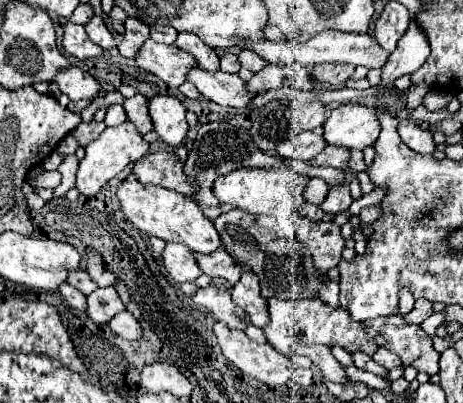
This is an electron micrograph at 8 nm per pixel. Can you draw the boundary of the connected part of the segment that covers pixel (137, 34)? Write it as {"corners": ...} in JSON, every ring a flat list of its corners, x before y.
{"corners":[[127,18,124,36,118,45,121,56,135,58,135,50,139,50,139,46,143,46,145,40,149,40,149,26,145,26,137,18]]}

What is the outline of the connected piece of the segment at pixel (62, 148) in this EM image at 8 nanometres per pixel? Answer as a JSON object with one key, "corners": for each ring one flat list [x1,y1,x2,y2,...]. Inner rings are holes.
{"corners":[[69,134,60,141,56,150,59,154,70,155,74,154,79,147,80,146,75,138]]}

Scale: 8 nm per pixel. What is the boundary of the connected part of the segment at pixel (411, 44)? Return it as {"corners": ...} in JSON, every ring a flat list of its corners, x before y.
{"corners":[[411,18,407,34,397,44,397,50,389,56,389,60,383,66,383,86,391,86,395,78,403,74,413,74,423,66,429,54,429,42,423,30,419,30,419,24,415,18]]}

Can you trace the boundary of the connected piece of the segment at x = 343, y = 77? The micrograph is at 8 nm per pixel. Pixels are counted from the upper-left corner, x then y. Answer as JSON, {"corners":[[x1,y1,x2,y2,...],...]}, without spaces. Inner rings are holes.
{"corners":[[324,63,313,66,309,70,309,76,315,78,317,82,325,82,329,86,339,86,345,84,355,71,355,66,351,64]]}

